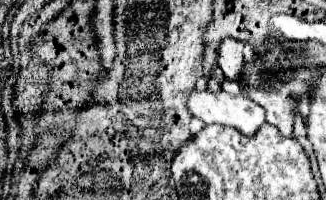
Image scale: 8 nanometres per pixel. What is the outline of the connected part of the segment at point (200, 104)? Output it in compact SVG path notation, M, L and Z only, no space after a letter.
M192 90L188 102L188 112L202 120L204 124L224 124L238 128L244 136L256 134L256 130L266 122L264 108L254 104L242 94L228 94L228 92L216 92L212 94L206 90Z

